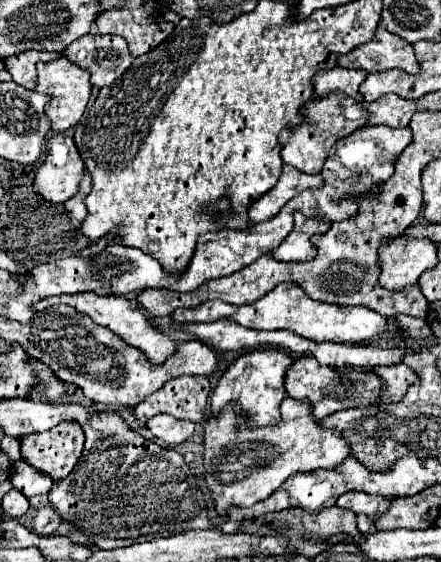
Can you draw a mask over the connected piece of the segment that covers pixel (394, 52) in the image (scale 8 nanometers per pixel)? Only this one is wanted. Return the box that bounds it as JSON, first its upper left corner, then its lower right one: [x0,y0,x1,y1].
[341,26,421,74]

